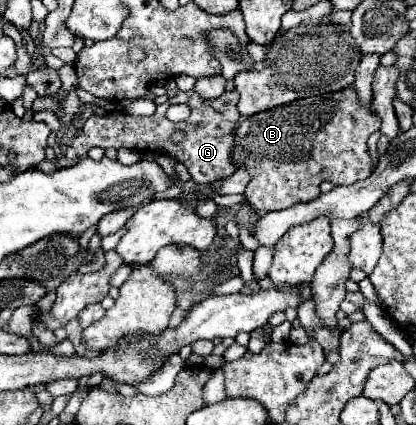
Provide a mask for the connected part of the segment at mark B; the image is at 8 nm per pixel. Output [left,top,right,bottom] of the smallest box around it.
[234,88,380,214]

